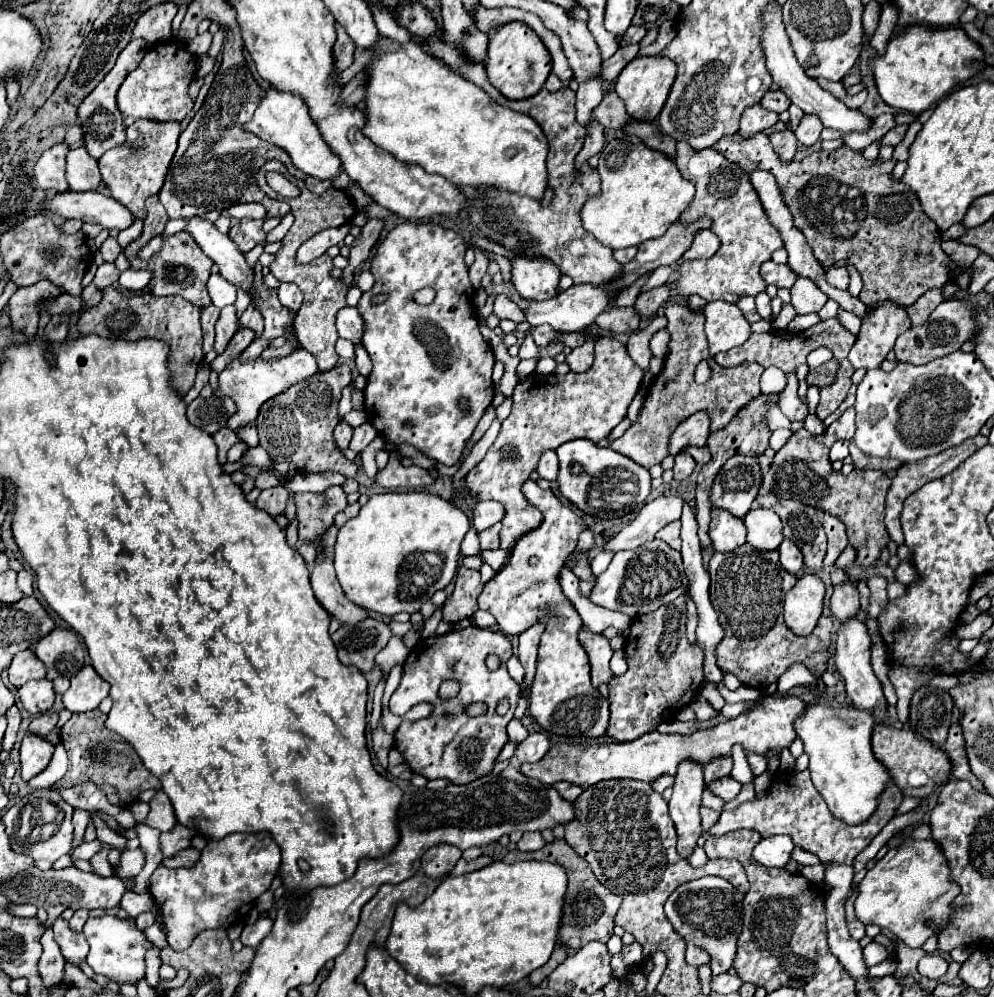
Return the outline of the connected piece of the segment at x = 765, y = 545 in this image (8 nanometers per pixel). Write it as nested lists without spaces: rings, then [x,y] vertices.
[[[766,508],[750,510],[744,516],[748,528],[748,544],[756,550],[776,550],[782,542],[782,522],[780,516]]]

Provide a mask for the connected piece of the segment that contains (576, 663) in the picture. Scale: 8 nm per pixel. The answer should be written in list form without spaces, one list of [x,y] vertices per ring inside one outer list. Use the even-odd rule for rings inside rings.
[[[528,480],[524,484],[524,492],[528,500],[532,500],[532,504],[540,508],[544,520],[538,528],[522,534],[516,540],[516,546],[512,546],[510,552],[514,557],[509,557],[508,562],[496,572],[496,576],[484,584],[484,590],[478,596],[478,608],[490,612],[496,618],[500,632],[506,636],[520,636],[534,622],[546,622],[546,630],[538,646],[538,672],[530,698],[530,714],[534,716],[534,720],[544,730],[558,736],[604,736],[608,726],[608,700],[590,684],[590,664],[586,652],[582,650],[582,644],[578,642],[582,618],[572,602],[564,596],[558,582],[564,560],[570,556],[570,552],[574,552],[580,532],[588,526],[572,508],[562,504],[552,490],[542,490],[534,480]],[[532,554],[540,558],[538,566],[528,566],[528,559]],[[524,588],[526,594],[520,594]]]

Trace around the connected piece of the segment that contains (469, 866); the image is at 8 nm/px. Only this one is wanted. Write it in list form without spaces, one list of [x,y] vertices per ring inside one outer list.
[[[480,856],[480,858],[476,858],[476,860],[466,861],[461,858],[457,864],[456,868],[450,872],[451,876],[462,876],[466,873],[473,872],[482,868],[482,866],[487,866],[492,862],[494,858],[492,856]]]

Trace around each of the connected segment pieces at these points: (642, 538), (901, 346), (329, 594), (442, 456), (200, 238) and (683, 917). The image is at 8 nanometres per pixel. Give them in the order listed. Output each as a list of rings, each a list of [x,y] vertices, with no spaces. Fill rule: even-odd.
[[[660,496],[644,504],[638,516],[628,526],[624,526],[618,534],[614,534],[614,538],[606,544],[606,550],[612,550],[612,552],[632,550],[654,540],[654,536],[664,526],[680,518],[682,502],[684,500],[680,496]]]
[[[950,300],[950,302],[942,302],[932,316],[926,320],[926,324],[922,326],[914,326],[910,330],[906,330],[902,336],[898,336],[894,352],[896,352],[896,360],[898,362],[910,362],[910,364],[926,364],[938,356],[946,356],[950,352],[960,350],[960,346],[972,338],[974,332],[974,314],[968,302],[960,302],[960,300]]]
[[[316,558],[316,568],[314,568],[310,580],[312,580],[312,588],[314,588],[318,602],[328,610],[328,614],[336,616],[342,626],[344,624],[354,626],[366,618],[366,612],[342,594],[340,582],[336,580],[332,560]]]
[[[398,224],[374,248],[370,272],[374,274],[376,284],[372,290],[364,292],[358,302],[358,312],[364,318],[362,346],[374,364],[372,374],[368,376],[368,386],[364,388],[364,412],[368,414],[368,422],[386,440],[394,444],[412,444],[426,456],[446,466],[460,460],[474,428],[478,426],[478,420],[494,398],[494,384],[490,378],[494,356],[490,344],[480,334],[478,316],[472,302],[476,290],[472,288],[468,268],[464,264],[464,252],[464,238],[454,230],[446,230],[436,224]],[[422,288],[434,288],[436,292],[434,302],[428,306],[416,304],[412,298],[412,294]],[[378,292],[386,292],[388,300],[376,306],[370,302],[370,298]],[[462,398],[468,400],[466,410],[460,408]],[[406,420],[410,426],[404,426]]]
[[[188,218],[186,228],[200,246],[200,250],[212,258],[220,266],[220,276],[228,282],[242,286],[244,292],[250,292],[252,288],[252,268],[244,262],[244,254],[236,248],[236,244],[218,232],[214,222],[206,218]]]
[[[704,876],[700,880],[678,886],[666,900],[664,912],[674,930],[688,942],[702,948],[710,956],[712,974],[728,972],[734,966],[738,934],[744,926],[744,894],[738,892],[730,882],[718,876]]]

